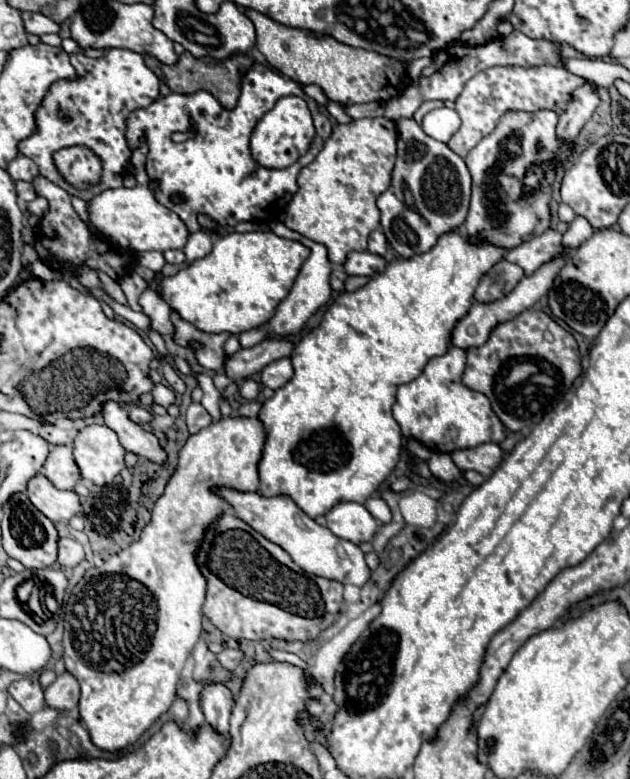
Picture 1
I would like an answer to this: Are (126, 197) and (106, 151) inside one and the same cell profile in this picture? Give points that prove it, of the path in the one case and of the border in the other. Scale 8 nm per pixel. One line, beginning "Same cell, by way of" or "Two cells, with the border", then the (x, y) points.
Two cells, with the border (87, 203), (89, 200), (91, 200), (91, 198), (97, 196), (97, 194), (101, 194), (103, 190), (109, 188), (120, 188), (123, 186)

